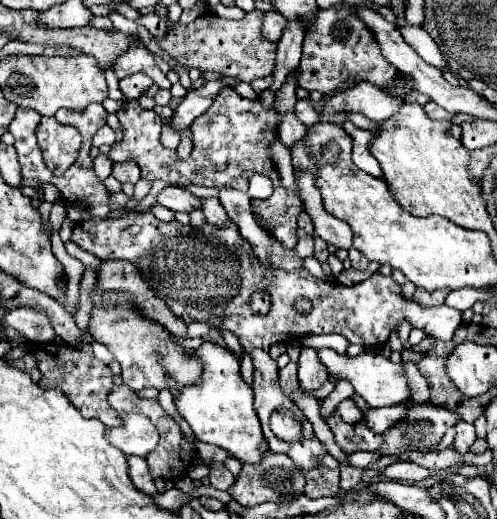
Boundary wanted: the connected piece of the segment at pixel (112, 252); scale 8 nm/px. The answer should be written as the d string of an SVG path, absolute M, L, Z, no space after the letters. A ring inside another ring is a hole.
M127 213L119 219L91 219L91 221L81 221L77 227L73 227L71 233L71 241L75 245L79 245L81 249L93 253L99 259L125 259L129 263L135 263L143 273L145 279L149 281L149 285L153 287L153 291L157 291L157 297L163 299L165 303L169 303L173 307L173 313L181 319L185 319L185 323L191 321L207 321L211 323L211 327L215 329L229 329L237 335L239 343L243 345L243 349L251 355L253 365L255 365L255 377L253 377L253 391L255 391L255 411L259 415L261 427L263 427L263 435L269 443L269 449L275 453L285 453L293 459L295 467L305 475L307 483L305 483L305 495L311 499L317 497L337 497L339 495L339 463L327 453L327 449L323 447L321 441L315 439L311 423L305 421L305 437L299 443L285 443L281 439L277 439L273 435L273 431L269 429L269 417L273 411L281 409L281 407L289 407L291 399L283 393L281 385L279 385L278 365L277 362L269 357L269 347L273 343L285 343L287 339L293 341L301 335L323 335L323 333L339 333L343 335L349 343L361 345L361 347L373 347L373 345L381 345L389 339L391 331L395 331L395 327L399 325L401 319L409 319L409 323L417 329L423 329L427 335L437 337L437 339L451 339L455 329L461 325L461 313L457 309L451 309L447 305L439 305L439 307L423 307L419 303L413 303L409 299L405 299L401 295L401 287L391 279L385 277L381 273L373 273L369 279L345 287L341 283L327 283L323 279L313 277L309 271L299 269L299 271L271 271L261 267L255 257L253 251L249 247L249 243L245 243L237 231L237 225L227 221L223 227L211 227L205 225L203 231L195 231L193 227L181 227L181 233L177 237L165 237L159 231L159 219L151 213ZM255 291L267 291L271 295L271 309L265 315L257 315L251 311L249 307L249 299ZM297 299L309 299L311 301L311 311L309 313L299 313L295 309L295 301Z

